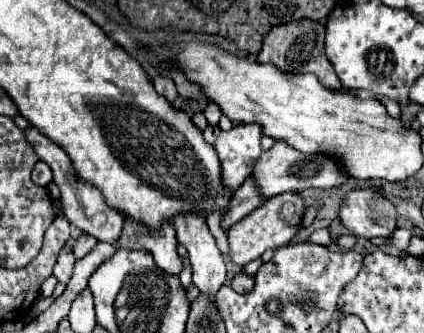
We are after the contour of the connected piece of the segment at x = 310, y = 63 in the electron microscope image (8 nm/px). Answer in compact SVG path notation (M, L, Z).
M297 20L291 24L275 26L263 40L263 48L259 52L259 62L271 62L277 68L281 68L283 72L313 72L319 76L319 80L323 82L325 88L339 90L341 80L335 76L335 70L331 68L331 64L323 52L323 44L325 44L325 26L319 22Z

